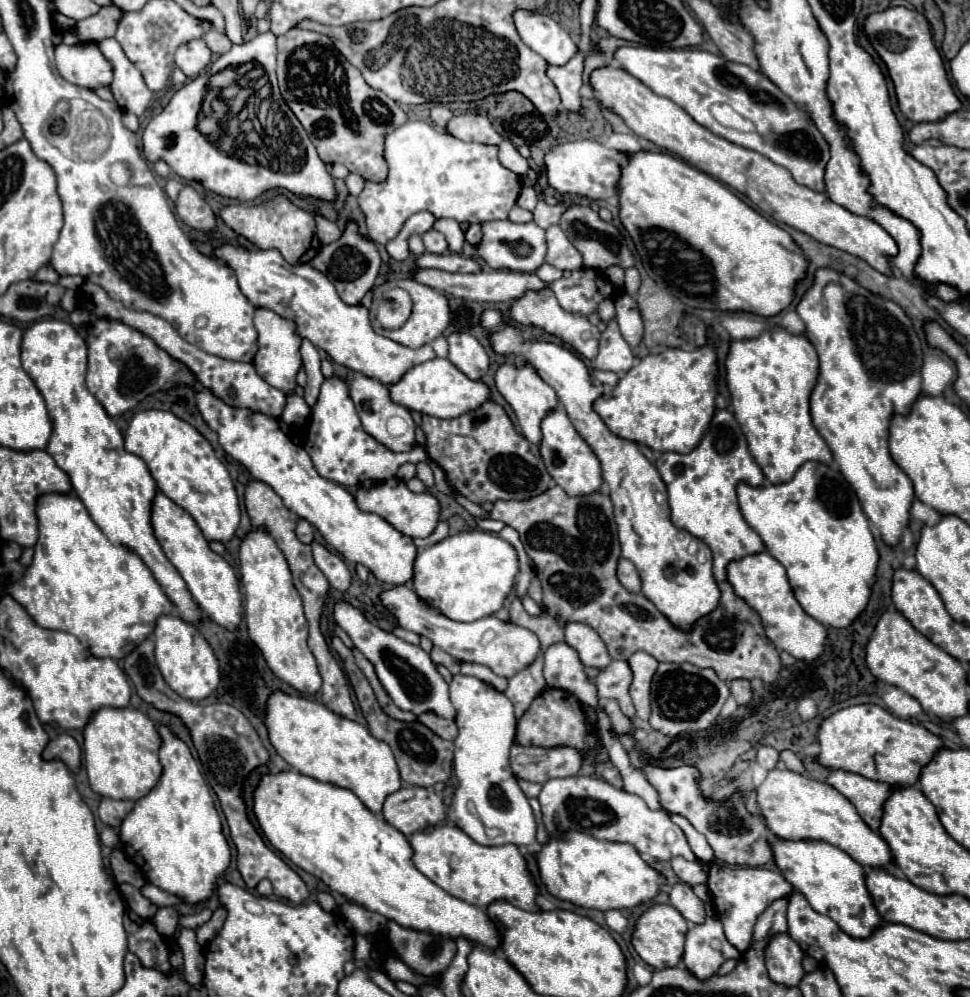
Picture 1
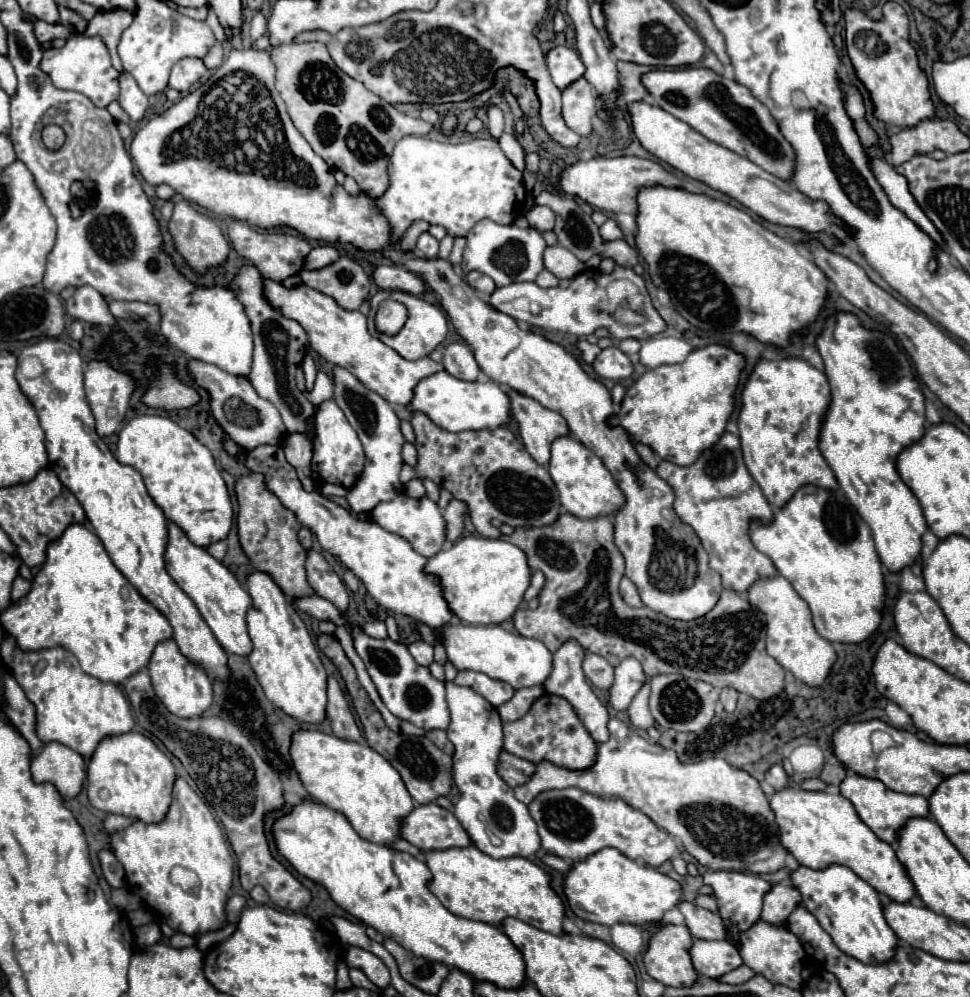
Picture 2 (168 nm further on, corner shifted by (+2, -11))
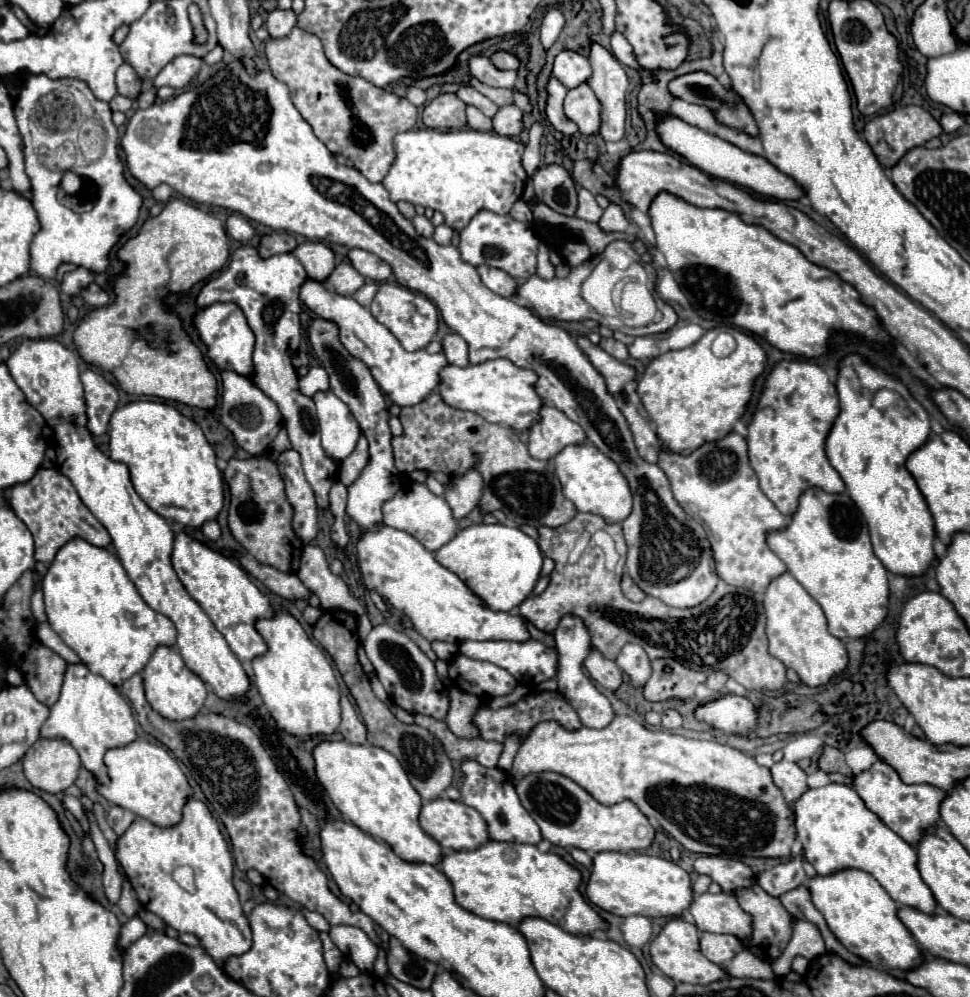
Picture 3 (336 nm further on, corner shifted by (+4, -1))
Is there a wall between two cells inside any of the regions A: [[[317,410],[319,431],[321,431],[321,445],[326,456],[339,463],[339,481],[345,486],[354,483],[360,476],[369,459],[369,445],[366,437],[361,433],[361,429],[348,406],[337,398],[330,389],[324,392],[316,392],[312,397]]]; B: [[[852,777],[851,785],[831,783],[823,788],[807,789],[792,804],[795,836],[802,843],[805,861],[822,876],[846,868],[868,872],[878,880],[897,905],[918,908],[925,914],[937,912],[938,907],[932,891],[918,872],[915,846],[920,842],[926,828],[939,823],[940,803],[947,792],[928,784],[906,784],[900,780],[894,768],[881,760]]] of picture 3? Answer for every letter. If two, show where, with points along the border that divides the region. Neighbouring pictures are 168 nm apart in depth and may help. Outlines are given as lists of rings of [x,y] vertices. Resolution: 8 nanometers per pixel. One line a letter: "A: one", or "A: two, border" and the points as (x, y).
A: two, border (362, 434), (357, 439), (355, 448), (339, 463)
B: two, border (851, 784), (851, 787), (863, 803), (914, 847)

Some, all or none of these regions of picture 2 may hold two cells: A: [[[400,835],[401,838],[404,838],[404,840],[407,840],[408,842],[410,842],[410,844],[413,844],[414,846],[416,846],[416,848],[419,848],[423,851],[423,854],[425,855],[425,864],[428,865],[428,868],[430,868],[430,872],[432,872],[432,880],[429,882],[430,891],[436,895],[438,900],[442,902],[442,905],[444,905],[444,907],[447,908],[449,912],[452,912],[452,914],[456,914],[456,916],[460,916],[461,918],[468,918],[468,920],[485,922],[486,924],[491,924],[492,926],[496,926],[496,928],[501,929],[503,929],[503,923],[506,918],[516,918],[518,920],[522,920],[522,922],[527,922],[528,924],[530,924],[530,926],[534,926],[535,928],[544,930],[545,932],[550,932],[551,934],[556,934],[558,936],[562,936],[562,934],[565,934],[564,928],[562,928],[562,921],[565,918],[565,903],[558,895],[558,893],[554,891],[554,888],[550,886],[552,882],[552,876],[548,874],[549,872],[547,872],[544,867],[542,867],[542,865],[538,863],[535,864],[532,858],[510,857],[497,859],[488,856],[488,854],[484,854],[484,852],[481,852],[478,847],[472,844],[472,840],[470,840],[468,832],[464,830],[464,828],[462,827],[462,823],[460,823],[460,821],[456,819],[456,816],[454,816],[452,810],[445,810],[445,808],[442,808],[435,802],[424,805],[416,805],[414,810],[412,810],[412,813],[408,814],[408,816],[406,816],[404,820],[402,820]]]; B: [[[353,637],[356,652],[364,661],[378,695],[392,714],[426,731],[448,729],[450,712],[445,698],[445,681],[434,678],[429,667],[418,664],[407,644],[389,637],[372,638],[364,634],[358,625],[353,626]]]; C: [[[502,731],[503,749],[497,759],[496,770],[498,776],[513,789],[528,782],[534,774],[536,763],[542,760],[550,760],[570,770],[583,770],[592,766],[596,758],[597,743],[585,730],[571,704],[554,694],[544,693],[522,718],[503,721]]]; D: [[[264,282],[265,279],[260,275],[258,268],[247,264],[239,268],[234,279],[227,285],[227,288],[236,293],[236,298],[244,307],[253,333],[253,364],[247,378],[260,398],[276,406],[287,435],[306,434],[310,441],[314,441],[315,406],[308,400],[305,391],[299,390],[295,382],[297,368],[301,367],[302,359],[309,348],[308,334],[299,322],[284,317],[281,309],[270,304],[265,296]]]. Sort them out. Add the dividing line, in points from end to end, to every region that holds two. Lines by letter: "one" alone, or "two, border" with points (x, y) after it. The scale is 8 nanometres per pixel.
A: two, border (472, 845), (435, 849), (425, 855)
B: one
C: two, border (503, 748), (517, 757), (528, 759), (534, 765)
D: one

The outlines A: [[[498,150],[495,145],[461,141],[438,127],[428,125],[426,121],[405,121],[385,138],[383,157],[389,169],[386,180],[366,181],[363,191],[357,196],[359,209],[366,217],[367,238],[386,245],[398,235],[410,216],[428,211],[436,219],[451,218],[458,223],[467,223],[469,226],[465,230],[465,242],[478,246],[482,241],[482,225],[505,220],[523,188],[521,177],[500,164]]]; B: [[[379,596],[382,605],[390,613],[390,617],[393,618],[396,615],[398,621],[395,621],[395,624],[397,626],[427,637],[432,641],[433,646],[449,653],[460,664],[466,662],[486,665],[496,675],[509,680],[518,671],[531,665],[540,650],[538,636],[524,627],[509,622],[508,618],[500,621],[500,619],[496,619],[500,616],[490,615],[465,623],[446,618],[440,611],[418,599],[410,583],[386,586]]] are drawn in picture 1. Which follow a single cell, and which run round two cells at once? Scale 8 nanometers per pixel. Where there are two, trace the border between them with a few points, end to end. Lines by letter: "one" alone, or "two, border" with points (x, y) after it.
A: one
B: one

